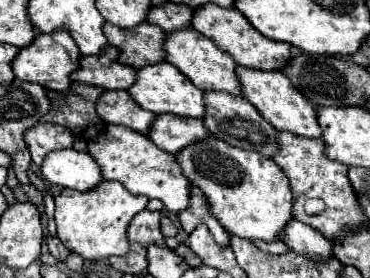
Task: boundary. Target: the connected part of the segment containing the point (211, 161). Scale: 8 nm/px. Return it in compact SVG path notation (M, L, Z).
M210 135L208 139L178 151L176 161L186 179L206 195L210 213L232 235L262 241L282 239L282 231L292 219L292 191L288 177L272 159L262 157L256 151L230 147L228 143L222 143L222 139Z

